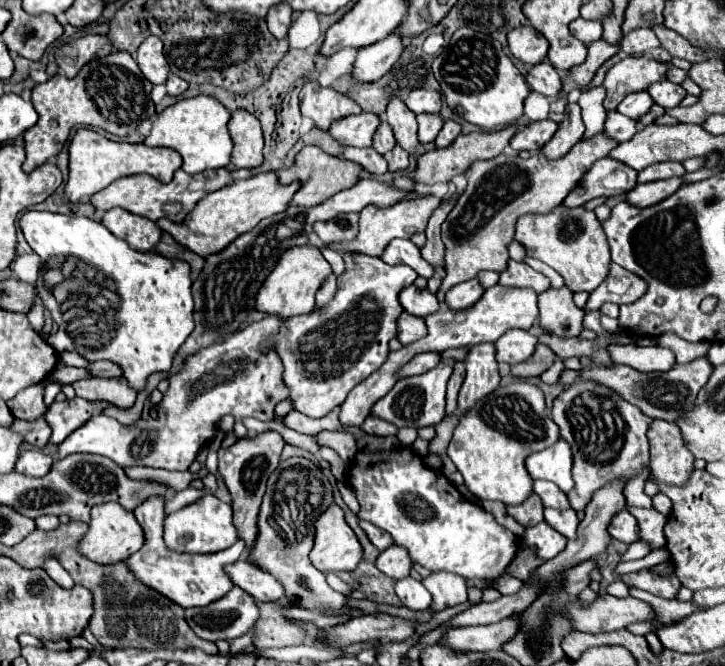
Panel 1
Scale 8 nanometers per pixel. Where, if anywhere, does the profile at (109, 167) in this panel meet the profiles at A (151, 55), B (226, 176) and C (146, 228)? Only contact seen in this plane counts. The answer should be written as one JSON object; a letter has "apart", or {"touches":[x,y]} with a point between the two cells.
{"A":"apart","B":{"touches":[135,174]},"C":"apart"}

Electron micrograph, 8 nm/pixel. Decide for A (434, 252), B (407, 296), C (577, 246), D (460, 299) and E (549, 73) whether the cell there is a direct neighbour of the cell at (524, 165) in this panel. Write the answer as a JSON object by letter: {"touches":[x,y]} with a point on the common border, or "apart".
{"A":{"touches":[440,230]},"B":{"touches":[438,299]},"C":{"touches":[533,213]},"D":{"touches":[454,286]},"E":"apart"}

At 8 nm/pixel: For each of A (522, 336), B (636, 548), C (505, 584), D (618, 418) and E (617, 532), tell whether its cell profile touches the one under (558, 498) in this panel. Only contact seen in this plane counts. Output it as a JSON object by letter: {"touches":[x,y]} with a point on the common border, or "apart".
{"A":"apart","B":"apart","C":"apart","D":{"touches":[568,500]},"E":"apart"}

